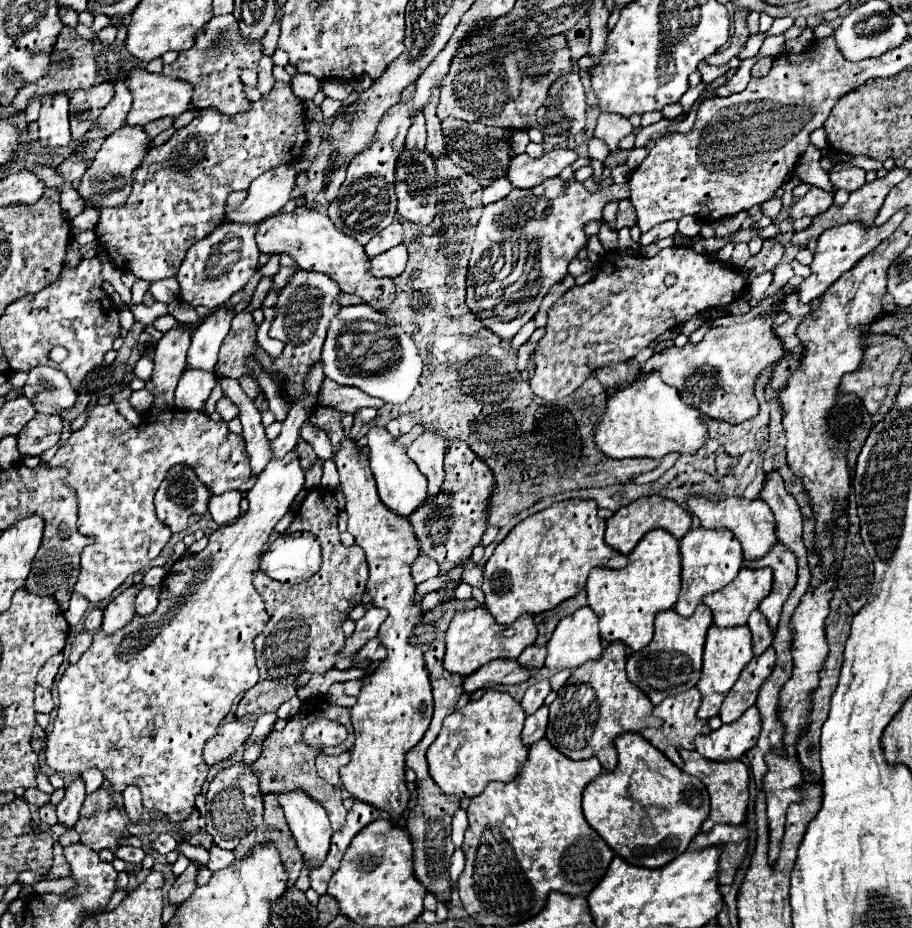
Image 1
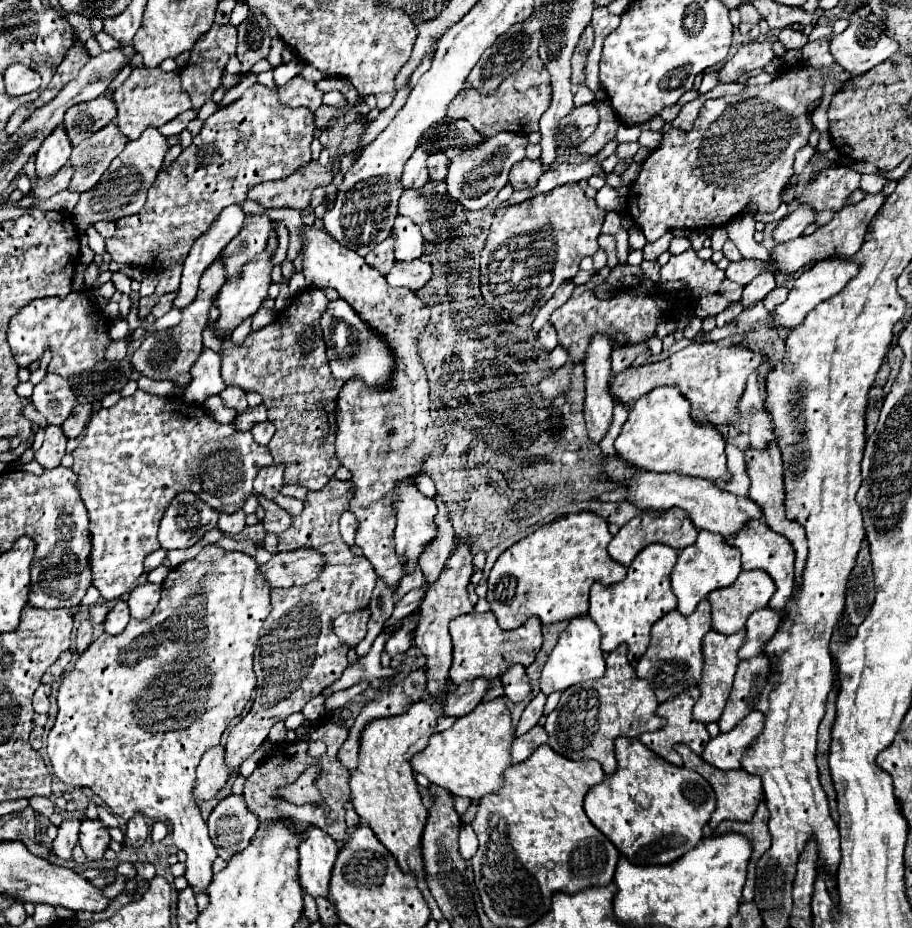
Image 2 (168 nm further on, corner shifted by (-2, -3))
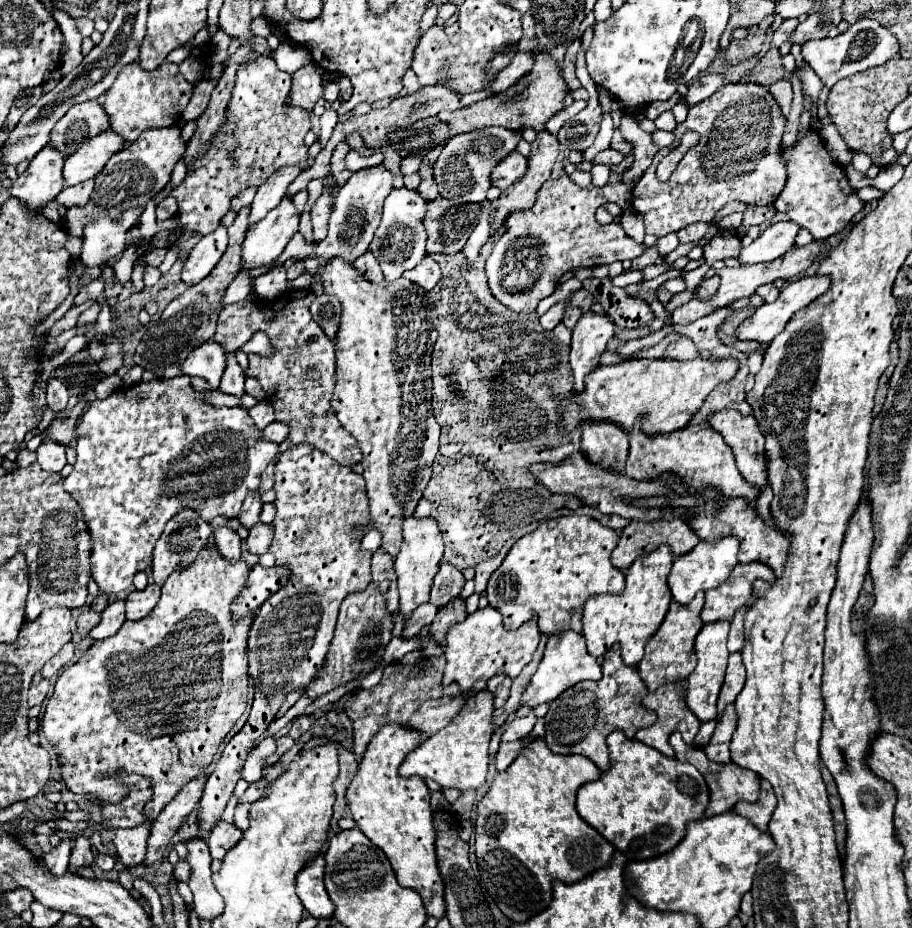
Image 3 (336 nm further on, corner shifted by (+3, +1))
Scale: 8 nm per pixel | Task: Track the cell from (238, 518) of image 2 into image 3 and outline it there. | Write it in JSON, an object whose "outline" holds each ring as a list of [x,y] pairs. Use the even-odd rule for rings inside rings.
{"outline":[[[220,527],[214,531],[214,537],[216,537],[216,547],[220,551],[220,555],[232,563],[240,561],[242,557],[242,543],[240,543],[240,537],[236,531],[228,529],[228,527]]]}

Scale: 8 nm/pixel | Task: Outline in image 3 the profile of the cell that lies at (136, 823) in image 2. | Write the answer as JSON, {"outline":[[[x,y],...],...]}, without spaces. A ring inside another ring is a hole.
{"outline":[[[146,821],[132,831],[116,831],[114,845],[116,845],[116,851],[124,867],[132,869],[144,861],[146,839],[150,835],[150,829],[152,829],[152,821]]]}

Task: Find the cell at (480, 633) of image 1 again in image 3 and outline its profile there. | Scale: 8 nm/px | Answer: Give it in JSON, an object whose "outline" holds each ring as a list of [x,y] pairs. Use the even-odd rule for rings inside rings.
{"outline":[[[494,607],[476,609],[474,613],[466,617],[466,621],[450,627],[446,635],[446,651],[444,651],[446,669],[444,669],[442,685],[458,683],[460,689],[466,693],[478,679],[488,681],[490,677],[500,675],[500,673],[516,679],[522,667],[530,663],[532,653],[538,647],[538,641],[540,641],[540,631],[536,625],[536,617],[524,623],[516,631],[506,631],[502,627],[500,613]]]}

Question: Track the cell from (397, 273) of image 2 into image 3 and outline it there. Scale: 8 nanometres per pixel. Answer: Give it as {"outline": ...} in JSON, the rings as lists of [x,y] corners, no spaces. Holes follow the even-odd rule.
{"outline":[[[426,255],[412,271],[406,271],[404,277],[408,281],[414,281],[416,285],[424,287],[426,291],[430,291],[442,279],[442,271],[440,271],[440,265],[430,255]]]}

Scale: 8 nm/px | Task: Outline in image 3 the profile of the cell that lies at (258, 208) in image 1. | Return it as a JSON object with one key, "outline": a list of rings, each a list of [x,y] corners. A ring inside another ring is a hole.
{"outline":[[[222,225],[214,233],[202,237],[186,257],[188,267],[186,267],[186,259],[184,259],[182,281],[186,285],[200,283],[216,267],[216,263],[224,255],[226,243],[228,243],[228,235],[226,235],[226,227],[222,227]]]}

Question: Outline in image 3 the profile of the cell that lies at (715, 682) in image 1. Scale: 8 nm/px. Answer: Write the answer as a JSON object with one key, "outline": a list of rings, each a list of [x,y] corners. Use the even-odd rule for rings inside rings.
{"outline":[[[720,621],[712,625],[704,625],[702,631],[696,637],[696,657],[698,665],[696,669],[688,675],[688,687],[686,687],[686,705],[692,709],[692,713],[702,721],[712,721],[716,719],[716,699],[724,681],[724,671],[728,663],[728,649],[726,649],[726,637],[728,637],[730,623]]]}

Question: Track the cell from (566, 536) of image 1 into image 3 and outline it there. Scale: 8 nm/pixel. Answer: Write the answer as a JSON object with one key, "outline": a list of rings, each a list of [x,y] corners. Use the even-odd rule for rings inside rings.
{"outline":[[[586,515],[578,517],[560,517],[558,525],[554,529],[548,529],[548,525],[540,525],[536,531],[524,535],[518,539],[510,553],[506,555],[504,563],[492,573],[492,579],[488,581],[488,601],[494,609],[498,609],[504,617],[506,629],[518,629],[522,623],[532,619],[534,615],[540,617],[540,631],[546,635],[556,635],[568,629],[582,631],[582,609],[586,599],[600,593],[622,593],[624,591],[624,573],[610,563],[610,553],[618,545],[618,535],[614,529],[604,527],[596,519],[590,519]]]}

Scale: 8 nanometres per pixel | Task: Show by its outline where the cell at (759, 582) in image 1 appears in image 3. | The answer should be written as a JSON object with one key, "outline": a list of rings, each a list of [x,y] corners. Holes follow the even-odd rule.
{"outline":[[[738,563],[728,579],[716,589],[706,591],[706,603],[702,609],[702,621],[732,621],[738,607],[744,607],[752,601],[752,583],[756,579],[772,581],[776,579],[774,571],[764,563]]]}

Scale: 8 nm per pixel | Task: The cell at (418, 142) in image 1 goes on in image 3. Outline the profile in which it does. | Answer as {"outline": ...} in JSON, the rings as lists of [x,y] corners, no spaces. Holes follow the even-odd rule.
{"outline":[[[406,187],[394,189],[388,199],[384,201],[382,211],[382,223],[376,229],[376,235],[370,243],[370,251],[378,259],[384,279],[394,281],[402,277],[404,271],[414,269],[416,263],[426,255],[426,229],[424,229],[424,217],[426,217],[426,201],[420,197],[418,191],[408,191]]]}

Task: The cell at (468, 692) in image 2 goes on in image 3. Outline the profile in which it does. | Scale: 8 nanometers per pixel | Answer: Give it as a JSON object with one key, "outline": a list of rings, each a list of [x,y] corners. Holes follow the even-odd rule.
{"outline":[[[440,697],[440,699],[426,701],[408,719],[406,727],[430,737],[430,735],[438,733],[440,729],[444,729],[450,723],[450,719],[454,719],[454,715],[460,711],[464,701],[466,701],[466,697]]]}

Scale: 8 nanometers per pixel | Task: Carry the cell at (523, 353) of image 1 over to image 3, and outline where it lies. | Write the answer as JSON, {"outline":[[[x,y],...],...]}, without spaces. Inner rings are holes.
{"outline":[[[566,299],[566,301],[560,301],[560,303],[556,303],[554,307],[550,307],[550,309],[540,317],[540,323],[544,325],[546,331],[552,331],[552,329],[562,321],[562,315],[564,315],[568,303],[570,303],[568,299]]]}

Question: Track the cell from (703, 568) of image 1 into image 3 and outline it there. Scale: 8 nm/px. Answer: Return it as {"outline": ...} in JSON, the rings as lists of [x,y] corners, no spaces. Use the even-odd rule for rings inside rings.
{"outline":[[[724,537],[716,543],[702,543],[700,541],[688,555],[678,557],[674,561],[672,573],[668,577],[674,601],[690,603],[698,591],[708,591],[708,589],[714,589],[720,583],[724,583],[726,577],[730,575],[730,571],[734,569],[734,565],[738,563],[736,553],[738,553],[738,539],[736,537]]]}

